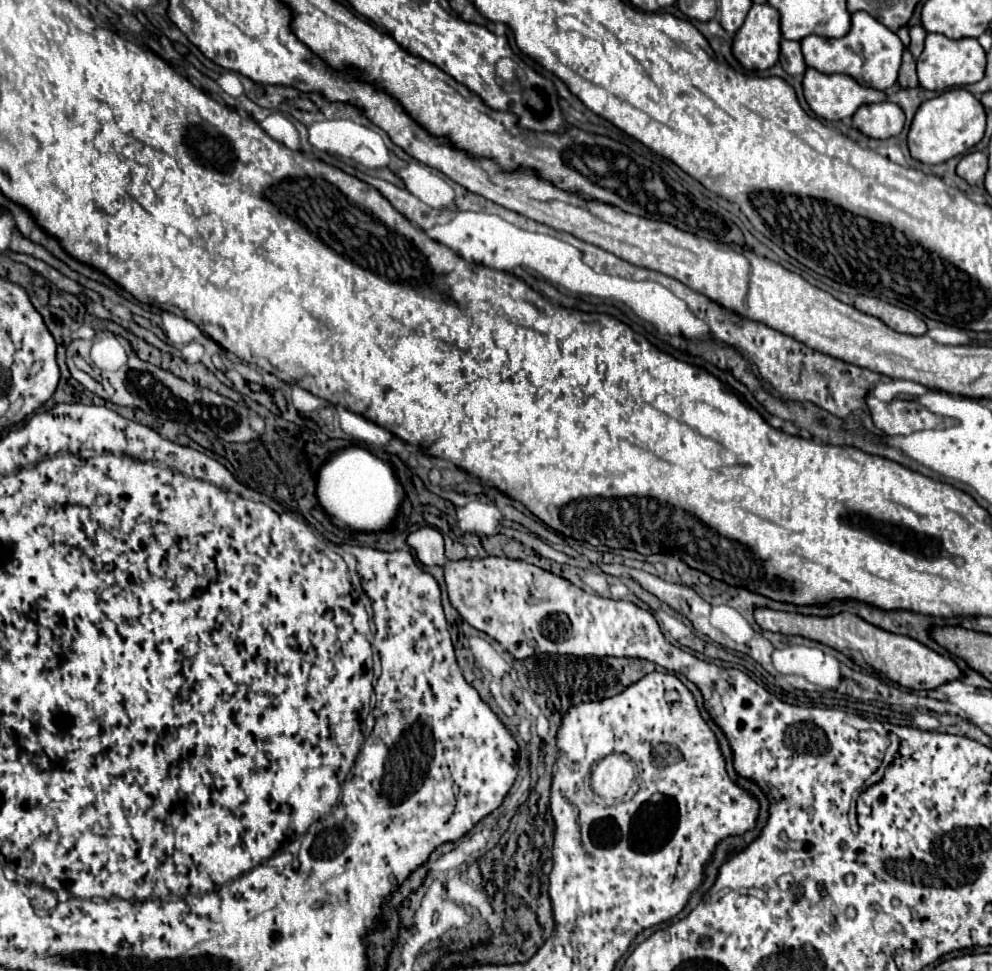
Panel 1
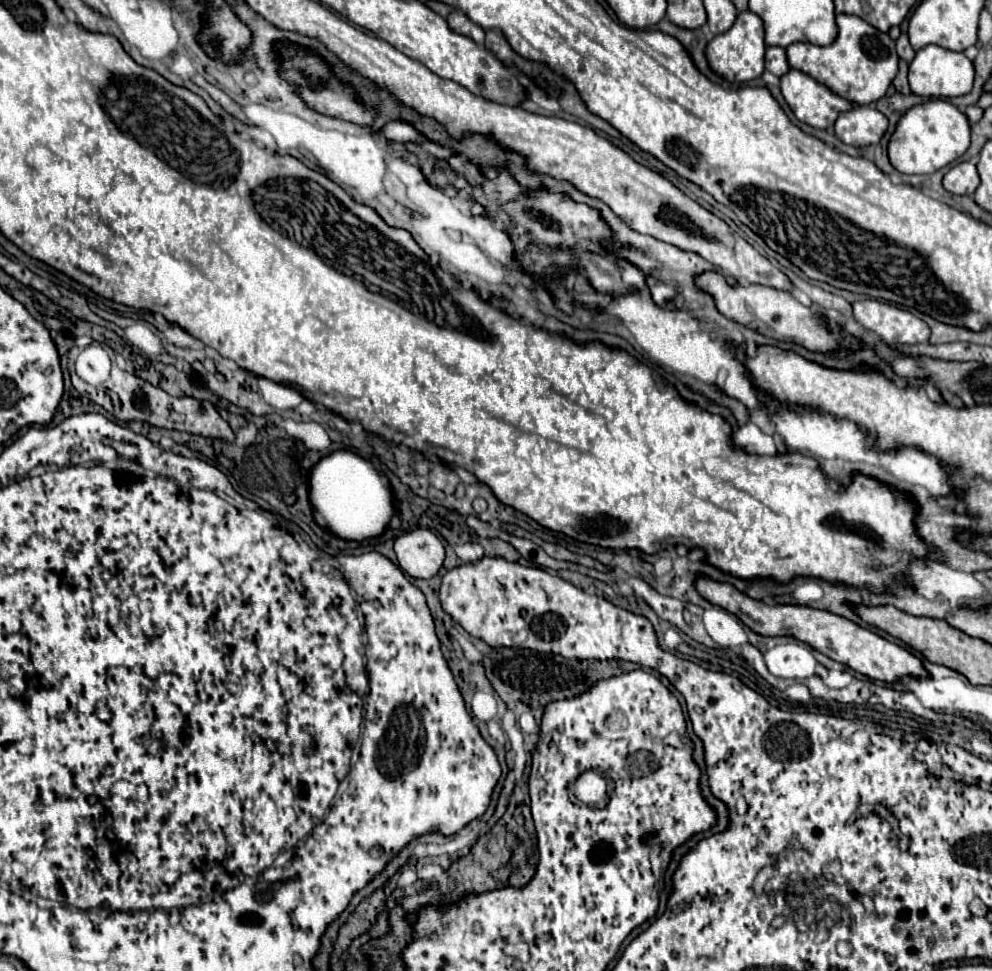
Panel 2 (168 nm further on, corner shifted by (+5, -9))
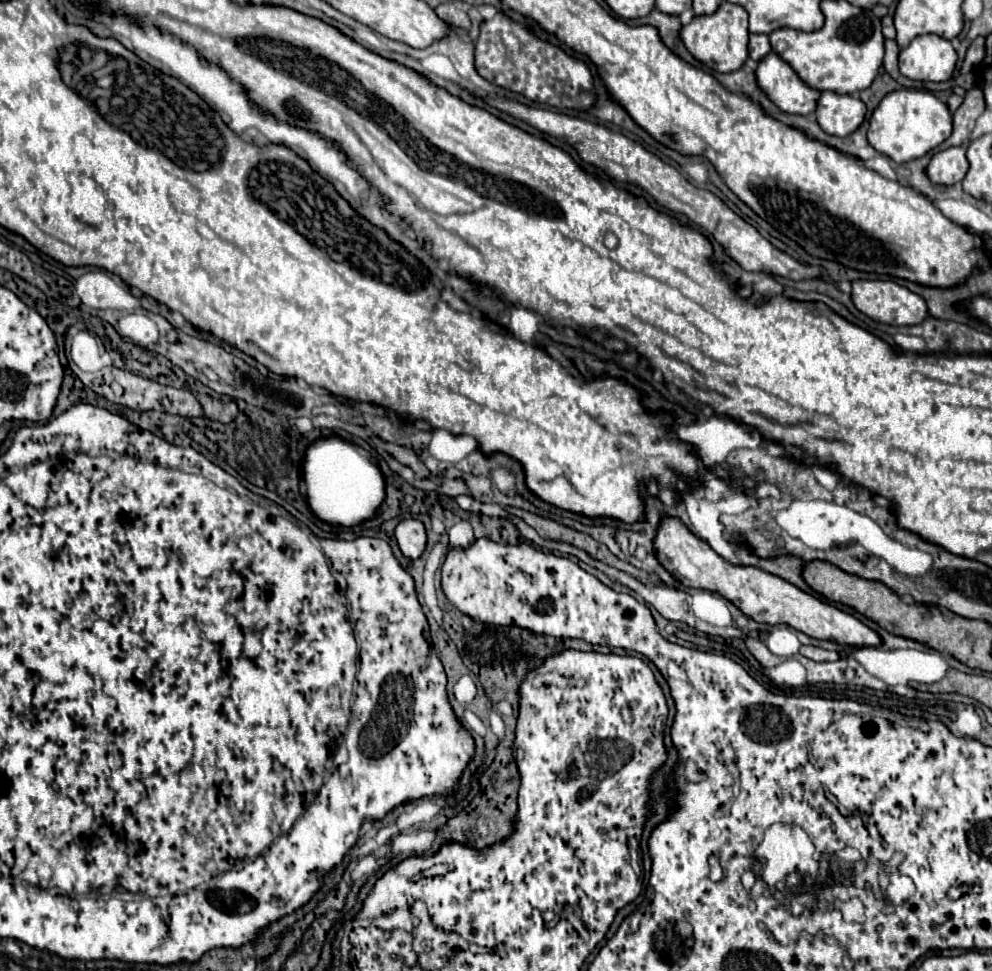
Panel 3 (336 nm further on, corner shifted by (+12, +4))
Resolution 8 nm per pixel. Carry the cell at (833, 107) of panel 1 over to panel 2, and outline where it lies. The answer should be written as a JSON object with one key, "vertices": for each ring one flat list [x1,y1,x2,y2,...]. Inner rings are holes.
{"vertices":[[789,70,781,78,781,92,797,120,813,128,829,128,841,112,853,108,853,102,837,96,801,70]]}

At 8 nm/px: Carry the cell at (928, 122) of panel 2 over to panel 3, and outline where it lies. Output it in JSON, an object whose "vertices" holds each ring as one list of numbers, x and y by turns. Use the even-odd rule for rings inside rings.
{"vertices":[[900,89,888,93,874,109,868,123,868,143,882,155,896,163,906,163,924,157,930,149,938,147,952,133,952,113,946,103,930,91]]}

